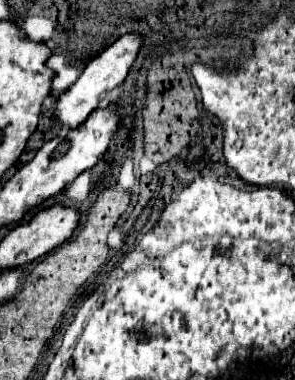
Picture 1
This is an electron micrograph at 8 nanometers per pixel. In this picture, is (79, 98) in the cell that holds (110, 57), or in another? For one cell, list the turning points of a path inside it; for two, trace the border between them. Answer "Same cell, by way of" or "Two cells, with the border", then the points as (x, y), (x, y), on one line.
Same cell, by way of (95, 78)

